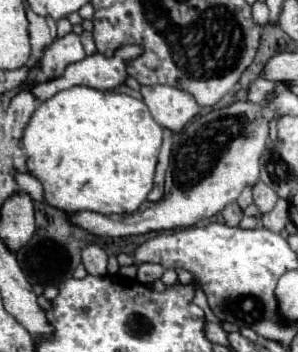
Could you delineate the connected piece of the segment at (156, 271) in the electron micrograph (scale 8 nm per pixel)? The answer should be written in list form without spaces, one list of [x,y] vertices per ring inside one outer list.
[[[145,262],[145,264],[139,264],[137,280],[139,280],[141,284],[151,284],[153,280],[161,278],[163,272],[165,272],[165,268],[163,268],[161,264],[149,264],[149,262]]]

